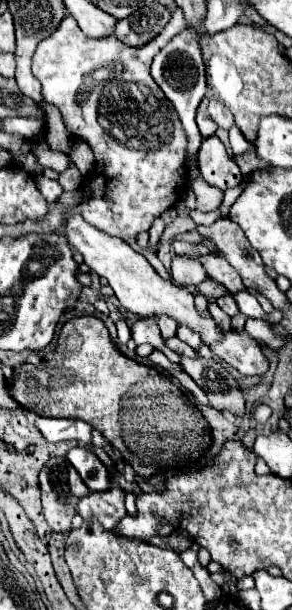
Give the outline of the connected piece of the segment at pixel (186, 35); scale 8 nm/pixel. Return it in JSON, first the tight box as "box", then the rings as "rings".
{"box":[152,31,206,157],"rings":[[[182,31],[170,39],[170,43],[154,57],[152,61],[152,77],[164,91],[164,95],[172,101],[176,107],[180,121],[188,133],[188,157],[192,157],[202,143],[202,135],[196,125],[196,109],[206,93],[206,71],[204,71],[204,61],[198,49],[198,41],[194,39],[196,35],[190,31]]]}

